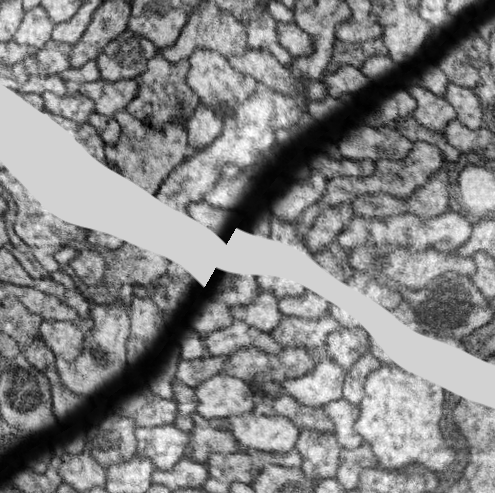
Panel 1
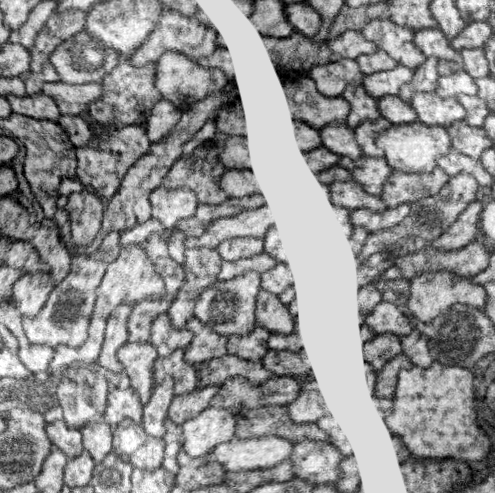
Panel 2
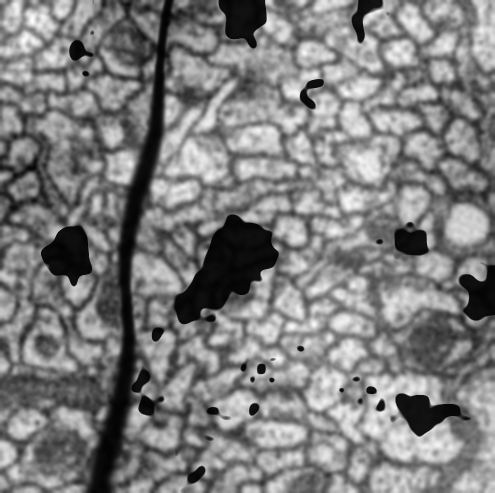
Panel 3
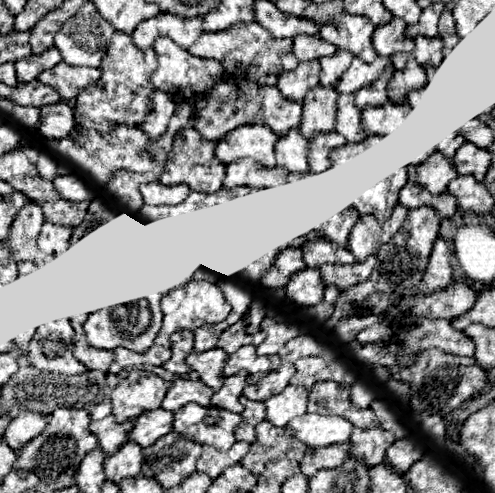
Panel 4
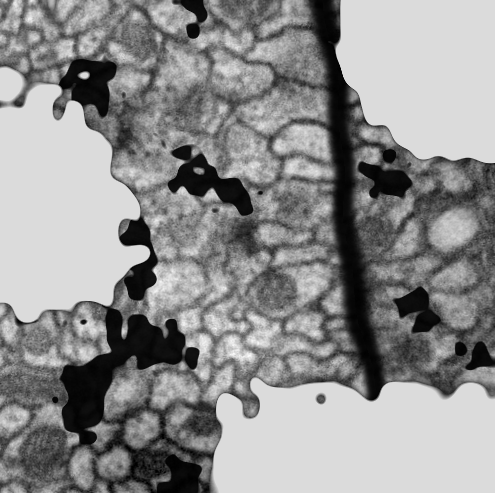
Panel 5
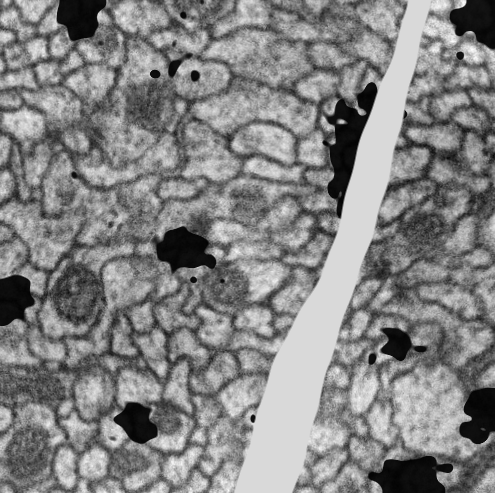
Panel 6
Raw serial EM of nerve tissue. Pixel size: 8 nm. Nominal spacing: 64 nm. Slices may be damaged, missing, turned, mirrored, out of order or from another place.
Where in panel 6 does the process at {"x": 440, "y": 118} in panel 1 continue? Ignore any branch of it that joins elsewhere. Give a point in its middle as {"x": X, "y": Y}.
{"x": 477, "y": 156}

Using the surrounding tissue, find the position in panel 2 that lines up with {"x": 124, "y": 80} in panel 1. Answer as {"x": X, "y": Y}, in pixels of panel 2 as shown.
{"x": 83, "y": 82}

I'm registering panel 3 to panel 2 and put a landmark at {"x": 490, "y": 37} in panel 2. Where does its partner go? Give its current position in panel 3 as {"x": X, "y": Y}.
{"x": 458, "y": 46}

